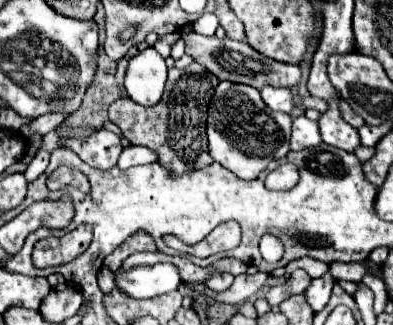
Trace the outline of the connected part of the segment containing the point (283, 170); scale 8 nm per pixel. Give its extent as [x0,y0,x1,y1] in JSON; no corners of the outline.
[267,164,297,190]

